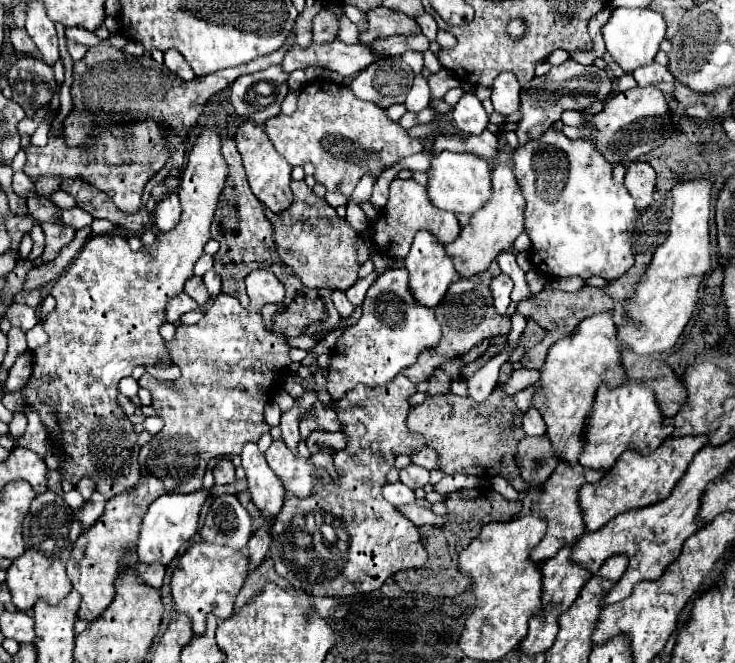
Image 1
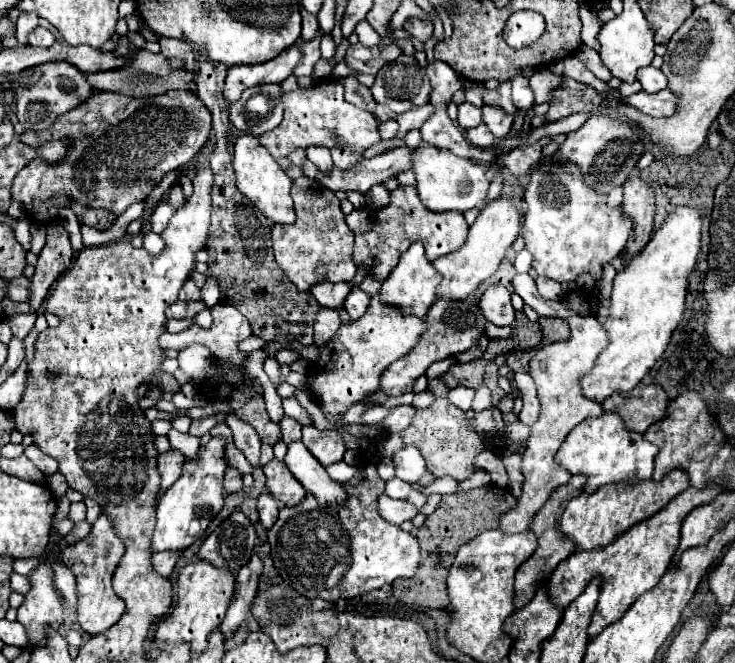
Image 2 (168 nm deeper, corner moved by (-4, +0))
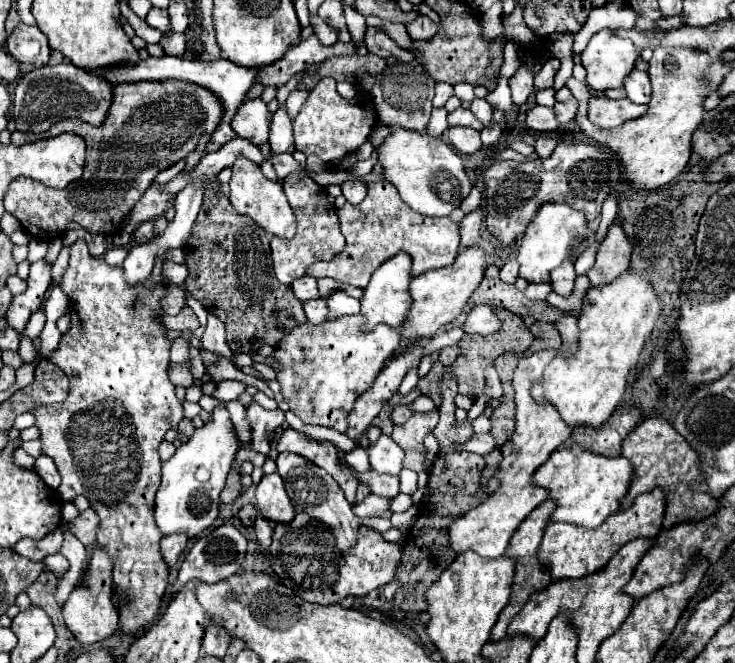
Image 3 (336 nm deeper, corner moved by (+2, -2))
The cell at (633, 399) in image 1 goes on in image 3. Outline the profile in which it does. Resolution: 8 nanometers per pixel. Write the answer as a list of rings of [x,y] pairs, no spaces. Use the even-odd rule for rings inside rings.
[[[578,446],[552,452],[548,462],[538,468],[532,476],[532,486],[546,488],[550,498],[556,502],[554,512],[550,514],[550,522],[566,522],[574,526],[594,528],[614,514],[620,508],[620,500],[628,492],[628,482],[632,476],[632,464],[618,456],[618,458],[604,458],[600,454],[592,454],[580,450]]]

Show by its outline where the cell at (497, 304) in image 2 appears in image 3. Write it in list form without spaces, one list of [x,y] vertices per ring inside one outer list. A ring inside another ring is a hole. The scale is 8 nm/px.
[[[478,304],[472,308],[462,328],[466,334],[494,334],[496,330],[500,330],[500,320],[492,306]]]

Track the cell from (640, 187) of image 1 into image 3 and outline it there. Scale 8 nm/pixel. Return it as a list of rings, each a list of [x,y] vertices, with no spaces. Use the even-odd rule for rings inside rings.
[[[616,222],[610,226],[608,236],[600,244],[596,252],[596,264],[592,270],[586,272],[590,286],[604,286],[624,274],[630,264],[632,244],[628,242],[628,236],[624,234],[622,226]]]

